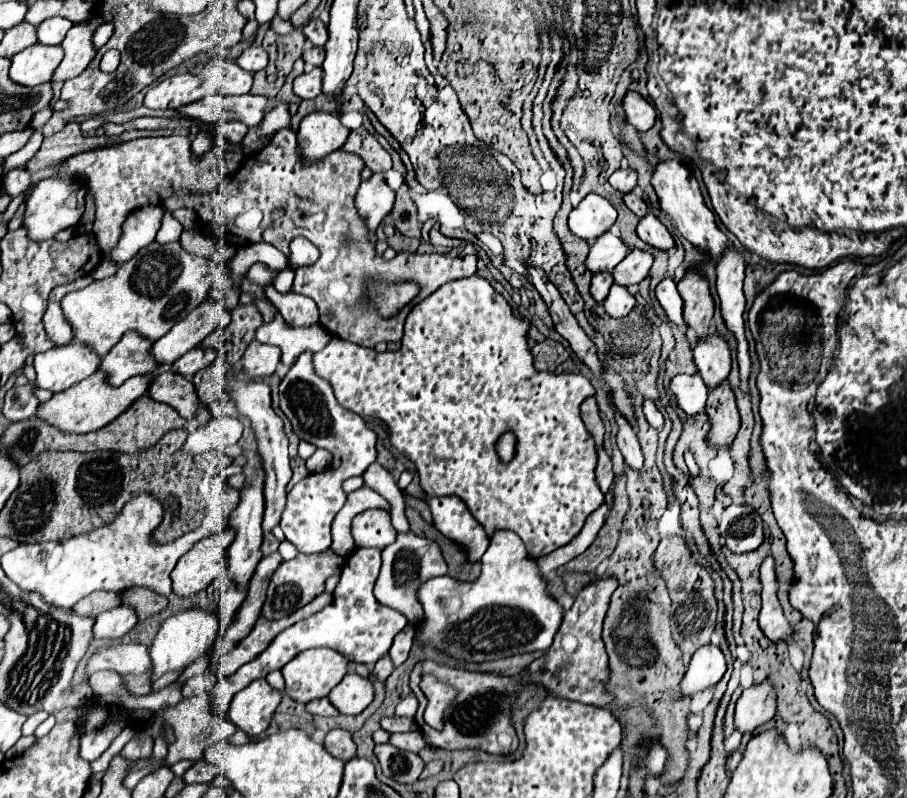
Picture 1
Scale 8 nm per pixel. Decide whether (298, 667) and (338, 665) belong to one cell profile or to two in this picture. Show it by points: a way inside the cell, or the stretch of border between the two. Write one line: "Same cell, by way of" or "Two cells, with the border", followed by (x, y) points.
Same cell, by way of (318, 664)

